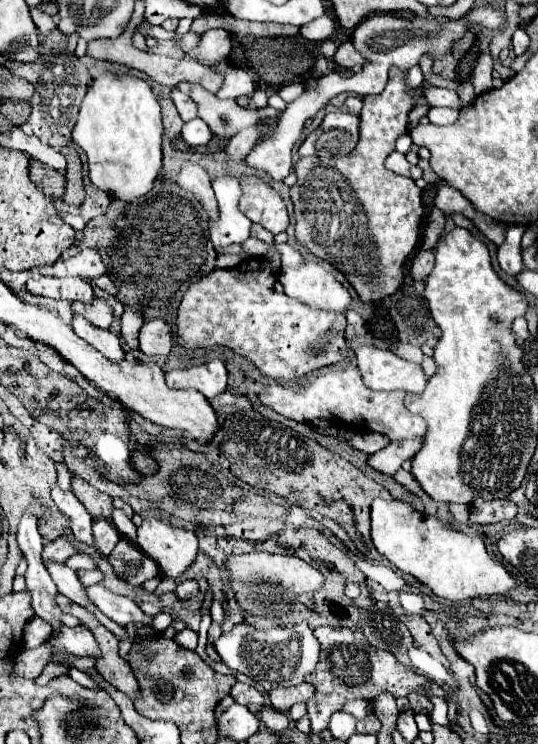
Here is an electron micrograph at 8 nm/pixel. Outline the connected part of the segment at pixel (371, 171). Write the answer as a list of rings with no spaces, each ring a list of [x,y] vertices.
[[[393,66],[389,70],[389,82],[385,90],[381,94],[363,98],[361,138],[353,152],[333,158],[301,158],[295,164],[297,184],[291,188],[291,200],[297,220],[295,236],[309,252],[331,262],[339,272],[343,272],[363,302],[377,302],[399,288],[403,280],[403,264],[419,240],[423,218],[421,190],[411,178],[399,176],[385,168],[385,158],[395,150],[397,138],[407,134],[409,130],[409,112],[413,110],[413,106],[415,98],[411,96],[411,88],[407,86],[407,74]]]

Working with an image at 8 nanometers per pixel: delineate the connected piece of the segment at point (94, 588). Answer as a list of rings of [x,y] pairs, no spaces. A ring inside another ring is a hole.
[[[91,584],[85,588],[85,592],[87,592],[87,598],[99,608],[99,612],[117,624],[127,626],[129,622],[143,622],[143,624],[153,622],[153,618],[149,618],[147,614],[141,612],[141,608],[135,604],[135,600],[113,594],[111,590],[107,590],[101,584]]]

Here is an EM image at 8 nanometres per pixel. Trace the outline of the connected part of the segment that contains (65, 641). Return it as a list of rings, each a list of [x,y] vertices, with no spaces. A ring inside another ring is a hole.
[[[75,626],[75,628],[63,628],[61,634],[53,634],[49,638],[53,644],[53,656],[51,662],[59,664],[59,652],[75,654],[75,656],[99,656],[99,646],[93,638],[93,634],[85,626]]]

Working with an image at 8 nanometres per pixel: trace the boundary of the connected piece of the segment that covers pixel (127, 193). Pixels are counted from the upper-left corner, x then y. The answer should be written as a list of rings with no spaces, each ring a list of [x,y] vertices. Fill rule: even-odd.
[[[105,72],[99,78],[95,78],[81,102],[79,116],[73,128],[73,142],[81,146],[89,158],[89,178],[91,182],[111,192],[113,196],[133,202],[135,198],[147,194],[153,188],[153,180],[161,172],[161,106],[147,84],[147,80],[131,76],[131,74],[113,74]]]

